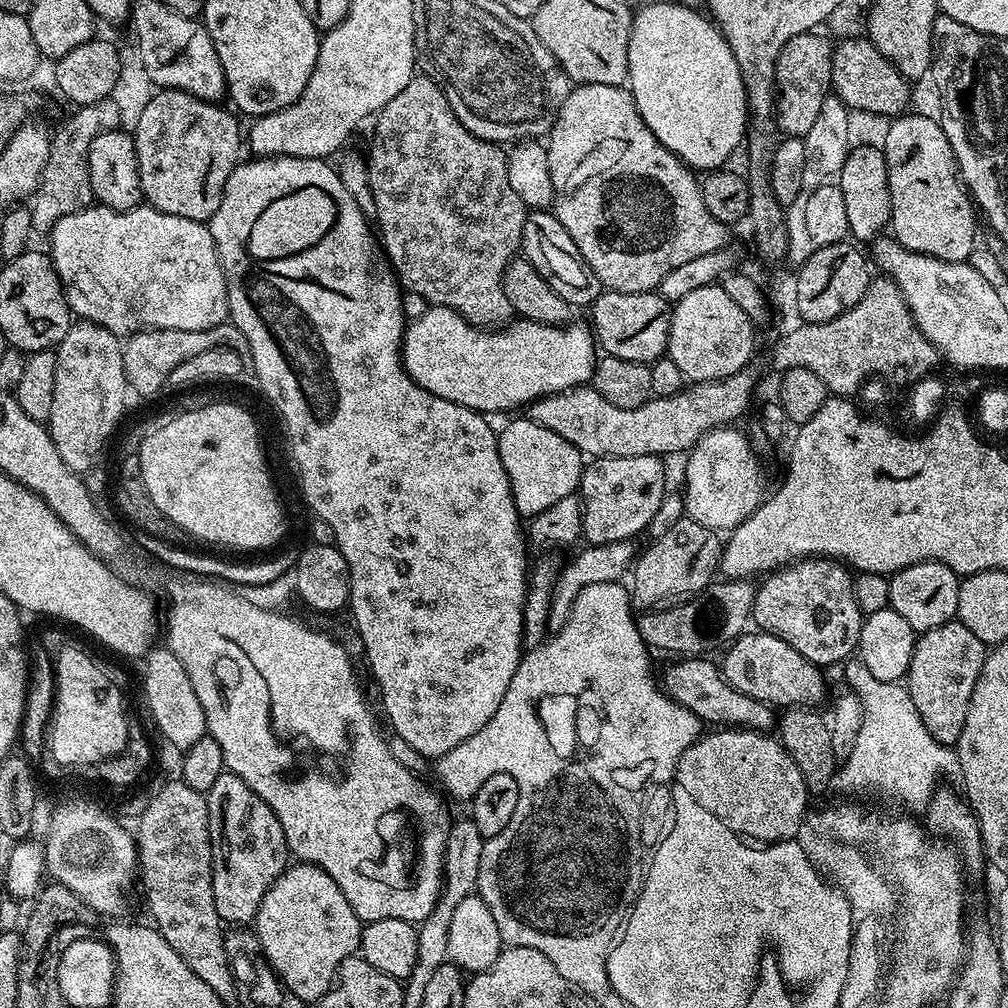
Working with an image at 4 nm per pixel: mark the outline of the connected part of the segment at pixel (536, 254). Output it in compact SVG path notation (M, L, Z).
M548 210L529 211L526 226L522 234L522 256L550 282L550 286L561 296L569 306L584 304L591 306L598 295L597 289L588 288L594 284L590 266L582 258L578 246L574 246L574 238L566 234L566 226L558 222L555 214Z

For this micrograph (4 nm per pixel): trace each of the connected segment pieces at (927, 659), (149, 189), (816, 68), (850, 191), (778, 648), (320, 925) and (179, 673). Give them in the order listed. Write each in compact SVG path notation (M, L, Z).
M957 619L947 620L942 626L934 626L934 630L917 635L906 687L910 698L914 698L922 726L930 730L934 742L955 746L958 738L962 738L966 710L970 710L970 694L974 694L978 674L982 674L985 655L986 645Z
M173 88L157 91L147 102L134 131L134 139L144 200L151 207L157 208L159 212L174 214L178 218L201 222L212 219L224 193L226 178L230 178L241 159L240 144L242 148L242 128L240 132L240 124L235 120L237 117L220 107L224 106L211 100L199 100Z
M819 31L803 32L778 54L776 63L776 126L785 137L798 136L803 138L814 126L818 118L818 110L822 110L822 102L829 95L832 86L832 50L833 41L819 36Z
M860 144L849 151L842 166L842 202L846 205L846 222L853 241L870 242L891 225L892 199L883 147Z
M748 630L731 641L727 648L728 653L724 656L724 664L722 663L722 675L726 682L730 682L730 686L734 686L734 690L750 694L750 698L758 698L764 704L771 704L780 710L801 706L815 709L823 702L824 676L820 673L823 672L821 665L812 664L806 658L802 658L802 654L798 654L798 650L790 646L790 642L782 642L782 638L769 632Z
M303 862L285 868L283 874L272 883L272 888L266 890L254 921L254 931L262 942L262 950L280 981L298 998L309 1002L321 1000L332 989L342 962L357 955L361 927L362 921L354 914L350 902L346 902L346 894L338 890L338 882L334 882L326 870Z
M156 646L143 657L144 663L144 700L148 703L148 712L156 723L156 728L173 744L177 750L194 746L198 738L208 731L206 714L202 710L202 702L198 702L198 694L194 694L194 686L190 686L190 674L186 674L186 666L167 646Z

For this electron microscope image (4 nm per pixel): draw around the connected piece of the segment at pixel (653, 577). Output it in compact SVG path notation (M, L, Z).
M682 518L666 530L666 534L655 537L652 545L644 553L637 555L634 567L630 572L630 595L637 609L652 610L669 602L680 602L704 591L713 583L720 567L722 540L719 540L717 529L702 526Z

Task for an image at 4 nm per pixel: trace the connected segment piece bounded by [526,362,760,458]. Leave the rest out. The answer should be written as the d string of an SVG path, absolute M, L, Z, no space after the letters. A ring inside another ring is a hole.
M753 362L748 367L738 370L738 374L730 374L730 378L722 378L721 380L715 380L714 382L692 382L687 386L682 387L679 392L674 392L667 395L657 395L655 398L645 402L642 406L636 408L626 408L616 406L612 402L606 401L606 398L602 397L602 394L598 394L596 388L591 385L580 385L576 388L571 388L569 391L559 392L558 395L548 395L541 399L536 400L534 403L527 407L526 414L531 420L538 422L542 426L546 426L547 429L553 430L556 434L560 434L562 438L565 438L571 445L574 445L578 449L581 455L595 458L597 456L612 456L612 457L642 457L642 456L660 456L665 454L664 452L681 452L681 454L687 453L695 444L697 444L702 437L708 432L713 432L716 428L723 428L729 425L731 422L736 422L736 419L743 414L748 408L748 403L752 400L752 395L756 392L756 383L760 380L760 368L759 363Z

